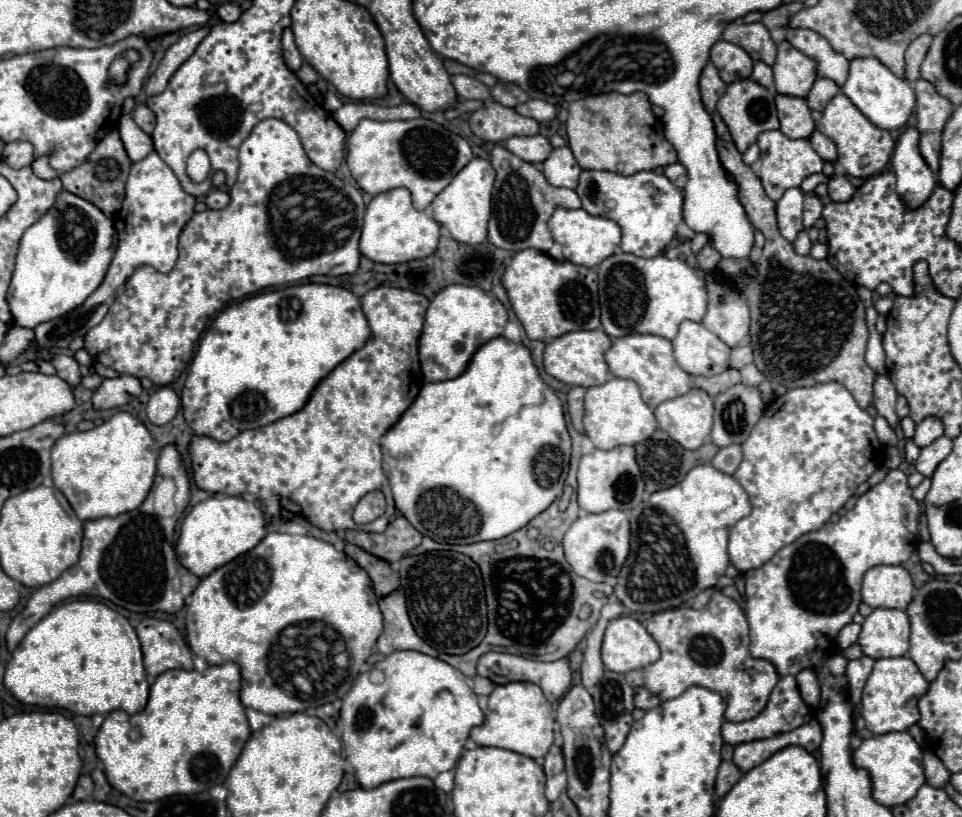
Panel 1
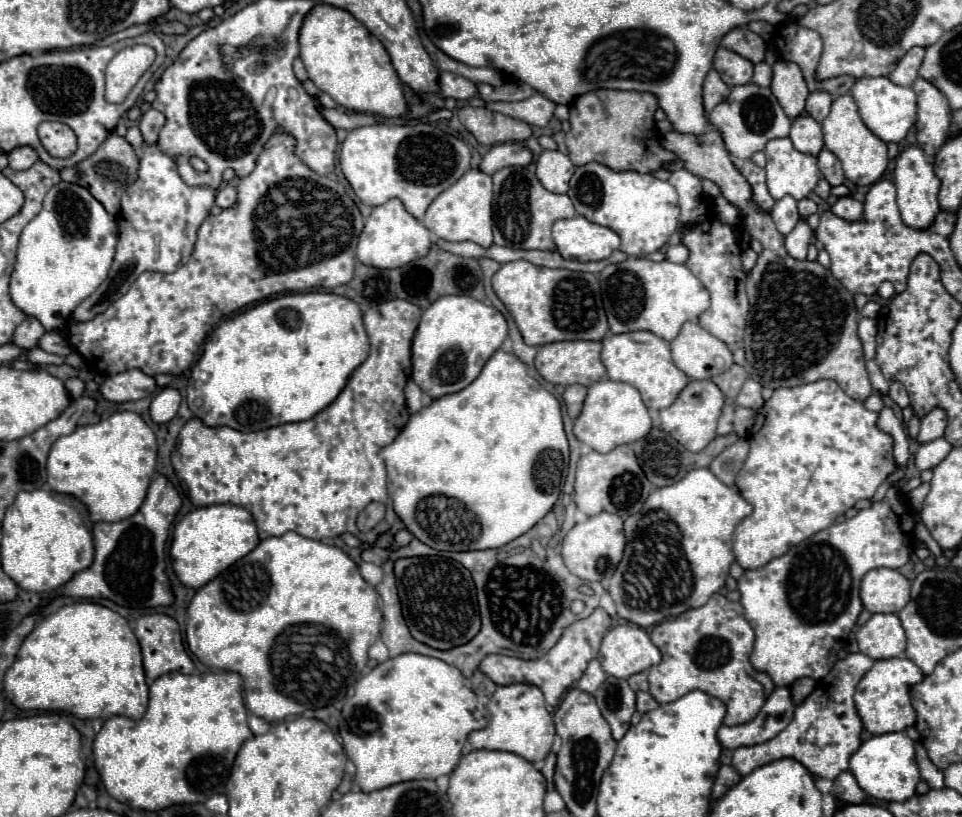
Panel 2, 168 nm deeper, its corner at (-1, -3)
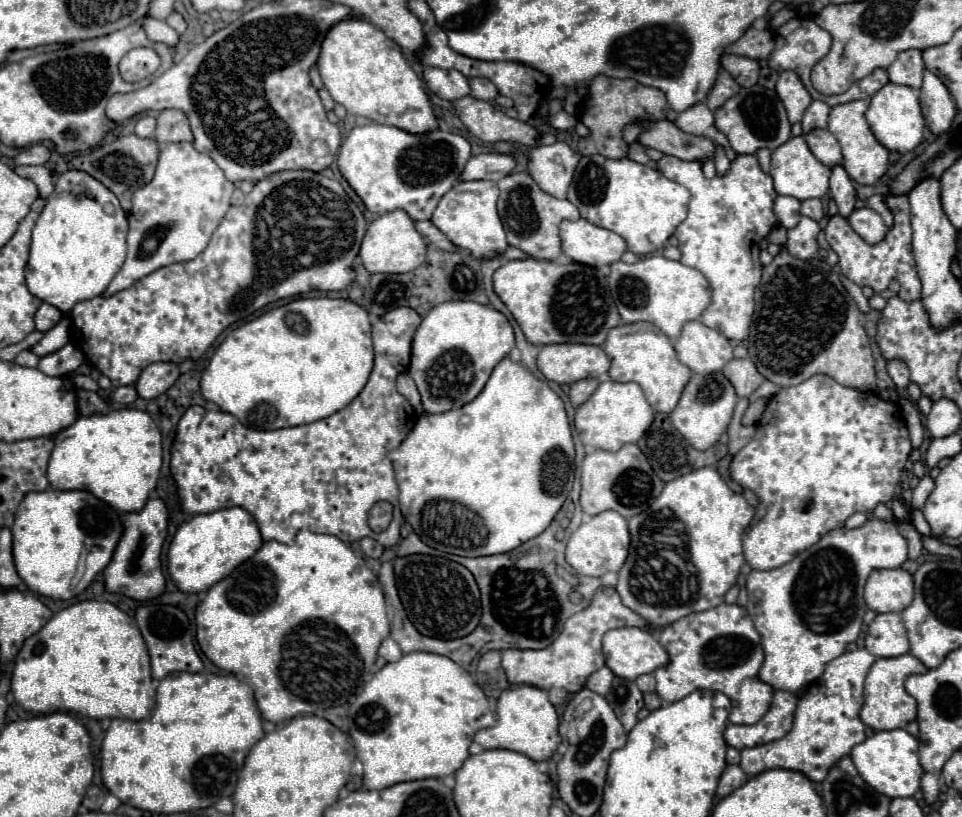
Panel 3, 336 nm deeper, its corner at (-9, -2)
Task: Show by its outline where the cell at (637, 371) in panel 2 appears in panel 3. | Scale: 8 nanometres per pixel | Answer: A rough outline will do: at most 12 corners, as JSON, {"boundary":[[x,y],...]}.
{"boundary":[[649,322],[615,326],[603,344],[611,380],[639,384],[669,414],[691,378]]}

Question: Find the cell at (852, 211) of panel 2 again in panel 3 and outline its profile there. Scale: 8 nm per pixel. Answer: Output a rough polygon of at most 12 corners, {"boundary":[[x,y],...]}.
{"boundary":[[871,208],[849,216],[851,228],[867,242],[885,238],[887,226]]}

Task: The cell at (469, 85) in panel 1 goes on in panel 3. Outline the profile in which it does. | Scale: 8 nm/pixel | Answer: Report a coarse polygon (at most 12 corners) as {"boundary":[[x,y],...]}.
{"boundary":[[423,68],[431,92],[443,100],[469,96],[457,70]]}

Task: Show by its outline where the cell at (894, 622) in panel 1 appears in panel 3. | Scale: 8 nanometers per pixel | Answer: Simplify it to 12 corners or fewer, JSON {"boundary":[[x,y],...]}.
{"boundary":[[899,612],[877,614],[865,648],[877,658],[909,652]]}

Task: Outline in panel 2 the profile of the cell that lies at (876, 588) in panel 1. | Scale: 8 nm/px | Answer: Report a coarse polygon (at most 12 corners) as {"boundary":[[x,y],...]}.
{"boundary":[[873,569],[861,581],[869,613],[899,613],[911,583],[897,569]]}

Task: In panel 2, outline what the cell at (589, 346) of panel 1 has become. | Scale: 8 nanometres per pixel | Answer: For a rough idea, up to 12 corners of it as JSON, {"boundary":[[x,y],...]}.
{"boundary":[[599,341],[543,345],[539,375],[553,385],[605,379]]}

